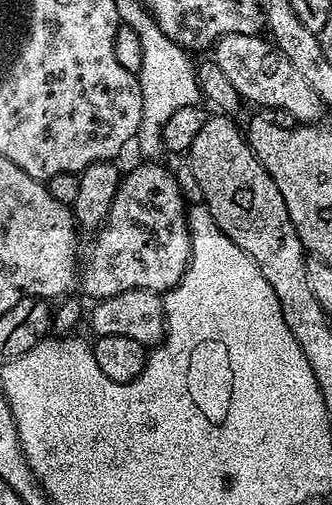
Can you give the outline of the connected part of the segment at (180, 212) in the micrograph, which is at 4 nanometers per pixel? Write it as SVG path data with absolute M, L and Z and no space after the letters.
M144 162L128 175L125 173L119 179L108 214L96 232L92 259L85 264L80 278L81 288L92 300L127 290L167 292L178 285L188 266L191 239L186 205L175 176L164 166Z

